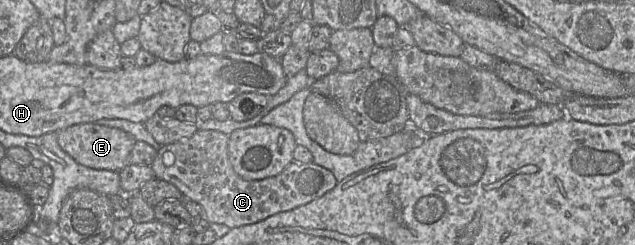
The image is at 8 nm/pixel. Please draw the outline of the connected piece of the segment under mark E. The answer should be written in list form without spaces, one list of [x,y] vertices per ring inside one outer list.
[[[83,123],[55,131],[58,144],[77,163],[93,169],[120,172],[130,165],[130,154],[136,143],[134,137],[117,128],[99,125],[97,123]]]

